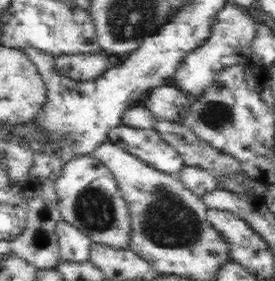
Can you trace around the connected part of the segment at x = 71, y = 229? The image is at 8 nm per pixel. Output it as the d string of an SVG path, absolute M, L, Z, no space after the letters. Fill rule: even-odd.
M61 219L56 226L61 259L81 262L89 260L92 240L68 220Z

